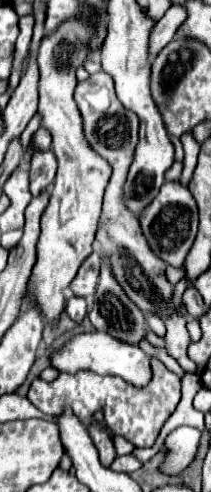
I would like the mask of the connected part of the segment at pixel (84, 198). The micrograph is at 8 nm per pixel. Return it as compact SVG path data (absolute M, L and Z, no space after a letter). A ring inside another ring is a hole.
M66 22L66 26L62 26L62 30L56 30L54 34L46 36L42 40L42 46L38 50L38 64L42 70L42 82L40 82L40 104L38 104L38 112L44 116L42 126L48 128L54 136L54 154L58 160L58 174L54 180L54 194L50 198L50 204L42 216L42 234L38 240L38 262L34 266L34 274L30 280L30 288L28 288L28 300L30 302L38 302L38 306L42 306L44 314L46 314L46 322L56 322L60 312L64 310L66 302L64 302L64 288L68 288L68 284L74 280L80 264L92 254L92 242L96 238L96 230L100 224L100 212L102 212L102 196L104 190L108 186L112 168L110 164L92 150L92 146L88 144L86 136L84 136L84 126L82 126L82 114L74 102L74 86L76 86L76 68L82 66L88 58L88 46L86 42L90 42L90 26L82 26L82 22Z

